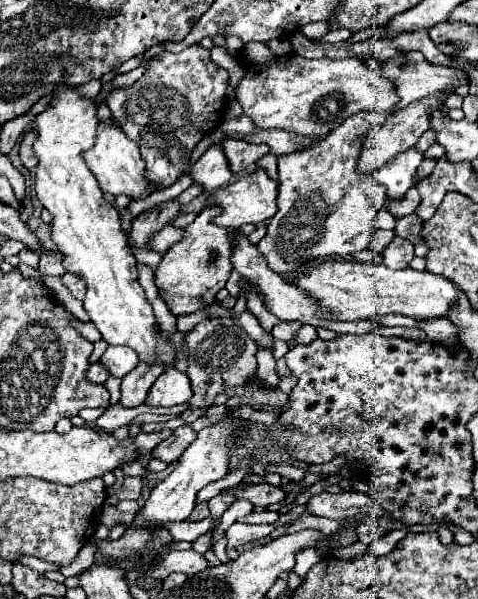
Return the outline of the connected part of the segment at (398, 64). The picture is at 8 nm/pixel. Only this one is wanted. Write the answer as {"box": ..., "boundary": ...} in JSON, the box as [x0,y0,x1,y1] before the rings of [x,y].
{"box":[380,54,462,110],"boundary":[[[394,54],[380,66],[380,76],[390,80],[396,94],[398,106],[394,110],[406,108],[416,98],[424,98],[428,94],[440,92],[444,86],[452,86],[456,80],[462,78],[462,70],[434,66],[426,62],[410,62],[404,54]]]}

